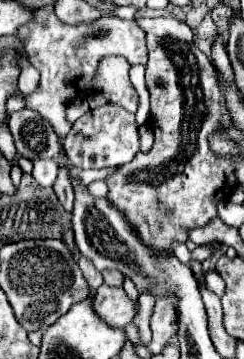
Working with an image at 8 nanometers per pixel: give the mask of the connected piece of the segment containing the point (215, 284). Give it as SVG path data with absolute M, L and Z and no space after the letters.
M208 271L206 273L206 287L212 291L212 293L216 293L218 297L222 297L224 295L224 281L222 281L222 277L216 273L216 271Z

